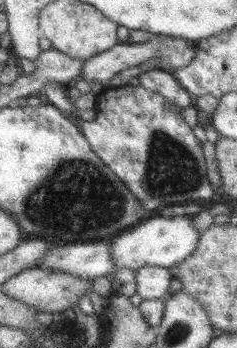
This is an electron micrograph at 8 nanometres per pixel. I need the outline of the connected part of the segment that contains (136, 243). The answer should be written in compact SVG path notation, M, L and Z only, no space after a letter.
M183 215L167 217L150 217L146 223L133 226L131 229L110 241L110 252L114 263L114 272L123 269L137 271L145 265L157 265L169 268L177 266L191 256L197 247L201 233L193 224L194 216Z

